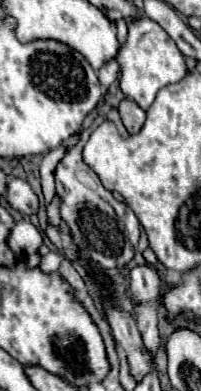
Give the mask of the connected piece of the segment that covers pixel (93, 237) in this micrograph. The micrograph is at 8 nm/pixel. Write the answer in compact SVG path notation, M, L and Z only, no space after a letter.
M111 109L107 115L95 119L91 129L79 137L77 145L73 145L69 149L69 153L57 165L55 191L63 199L61 217L65 217L65 223L69 225L69 229L73 233L73 245L77 245L77 249L85 249L85 253L89 253L89 257L93 257L93 261L97 261L103 269L115 269L115 267L123 267L125 263L129 263L133 259L133 253L135 253L135 247L137 247L137 241L141 235L141 227L139 227L139 219L135 217L135 213L125 203L115 201L111 191L107 191L101 185L101 179L97 177L97 173L93 173L81 157L81 149L87 143L89 133L103 119L113 121L117 125L119 133L127 135L127 129L123 127L117 109Z

